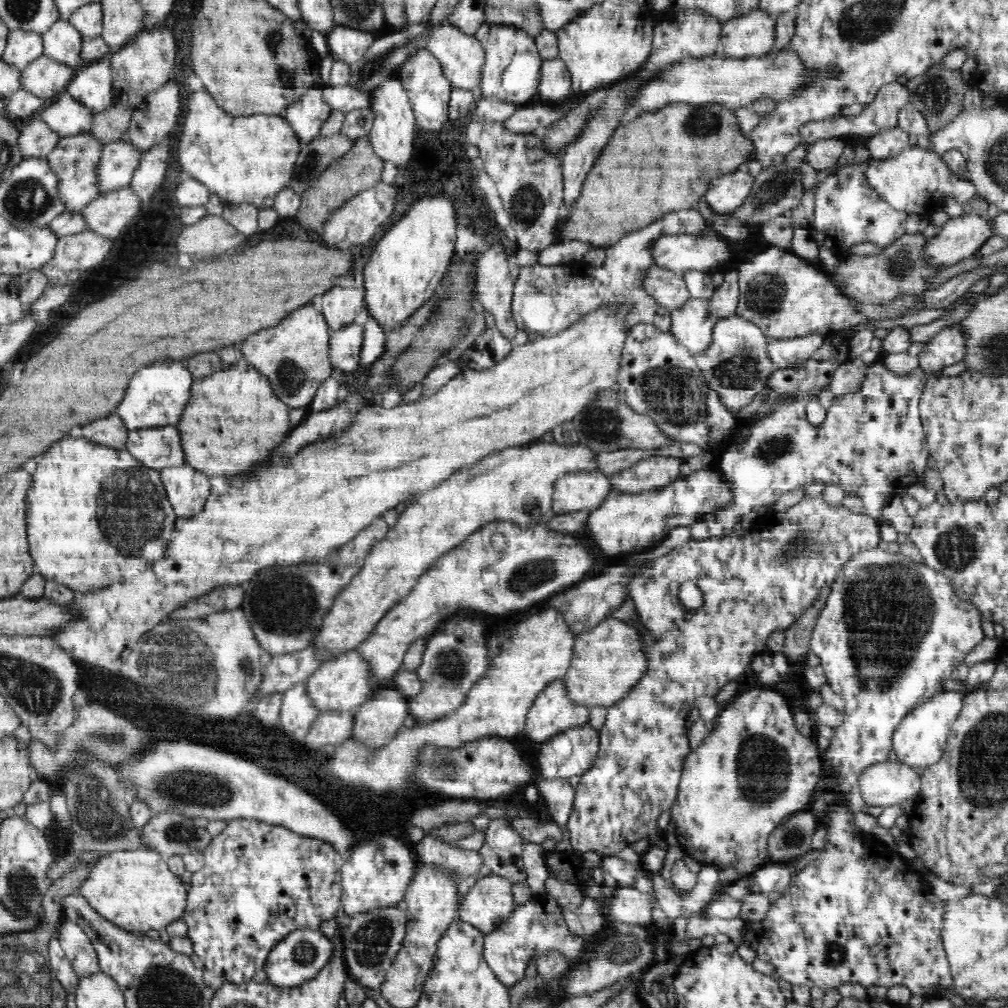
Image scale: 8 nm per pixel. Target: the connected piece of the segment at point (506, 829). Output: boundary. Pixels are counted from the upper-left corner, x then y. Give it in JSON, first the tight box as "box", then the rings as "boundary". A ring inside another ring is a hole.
{"box":[479,819,528,883],"boundary":[[[491,819],[479,853],[491,874],[506,877],[511,883],[524,882],[528,876],[522,859],[524,842],[514,827],[504,819]]]}

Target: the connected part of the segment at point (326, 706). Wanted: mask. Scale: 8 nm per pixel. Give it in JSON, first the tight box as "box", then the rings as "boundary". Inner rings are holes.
{"box":[306,650,377,713],"boundary":[[[356,650],[345,651],[326,661],[306,680],[312,704],[320,713],[352,713],[375,691],[377,678],[370,674],[369,663]]]}

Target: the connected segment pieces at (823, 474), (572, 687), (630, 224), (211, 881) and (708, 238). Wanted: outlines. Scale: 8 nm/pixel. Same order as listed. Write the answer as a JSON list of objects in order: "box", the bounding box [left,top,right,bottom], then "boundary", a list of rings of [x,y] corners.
[{"box":[687,360,929,541],"boundary":[[[878,360],[874,364],[867,367],[865,372],[864,382],[860,385],[858,392],[836,395],[833,400],[833,404],[824,412],[826,415],[825,420],[815,426],[807,422],[806,420],[806,402],[804,400],[793,401],[792,403],[779,406],[775,411],[772,411],[767,417],[757,421],[749,433],[742,437],[740,442],[736,446],[728,448],[719,459],[717,459],[717,467],[720,468],[720,472],[724,473],[724,478],[728,481],[729,492],[732,493],[732,502],[726,502],[724,506],[720,506],[717,510],[710,512],[710,514],[704,514],[701,520],[697,520],[687,527],[688,539],[693,541],[701,541],[709,539],[710,537],[728,537],[733,533],[734,524],[740,521],[740,517],[743,514],[748,514],[752,510],[759,511],[759,507],[766,507],[776,502],[780,496],[794,490],[794,488],[805,488],[809,485],[818,484],[823,482],[825,486],[841,486],[842,490],[849,492],[850,494],[856,494],[863,502],[866,512],[875,520],[883,518],[883,508],[888,499],[893,494],[902,494],[906,491],[912,483],[919,482],[924,476],[924,468],[926,468],[926,460],[929,457],[928,446],[926,442],[925,432],[922,426],[922,419],[919,413],[919,400],[924,390],[928,374],[925,373],[920,367],[912,370],[912,372],[900,376],[894,372],[886,369],[884,362]]]},{"box":[564,617,648,706],"boundary":[[[607,617],[592,630],[584,631],[574,641],[572,666],[564,676],[568,697],[578,706],[612,706],[622,700],[648,672],[648,654],[639,630],[631,621]]]},{"box":[557,103,755,248],"boundary":[[[716,103],[670,104],[668,108],[642,114],[640,118],[616,128],[614,136],[598,156],[598,162],[588,172],[588,182],[584,182],[580,200],[576,200],[576,206],[570,210],[568,220],[563,225],[557,225],[558,243],[578,240],[593,247],[608,248],[625,235],[650,226],[666,214],[696,208],[705,197],[710,180],[720,173],[736,171],[740,164],[746,164],[748,152],[755,151],[751,138],[748,140],[740,134],[738,120],[728,112],[728,107],[730,106]]]},{"box":[183,818,344,983],"boundary":[[[240,818],[229,821],[224,830],[209,842],[203,855],[205,866],[191,873],[188,881],[183,920],[188,925],[193,952],[204,961],[204,968],[211,970],[224,983],[252,981],[280,939],[294,930],[319,931],[324,920],[334,919],[341,912],[344,858],[323,839],[296,834],[284,826]]]},{"box":[647,229,737,274],"boundary":[[[708,229],[708,234],[702,234],[702,236],[662,235],[661,238],[654,239],[647,249],[652,253],[652,261],[655,265],[679,274],[686,273],[688,270],[712,273],[714,267],[737,259],[737,255],[733,254],[733,246],[728,240],[711,229]]]}]

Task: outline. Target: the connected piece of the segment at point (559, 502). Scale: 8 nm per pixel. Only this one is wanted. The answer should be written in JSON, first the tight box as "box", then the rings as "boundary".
{"box":[551,470,612,515],"boundary":[[[599,470],[566,473],[553,486],[551,510],[556,515],[596,510],[612,492],[610,477]]]}

